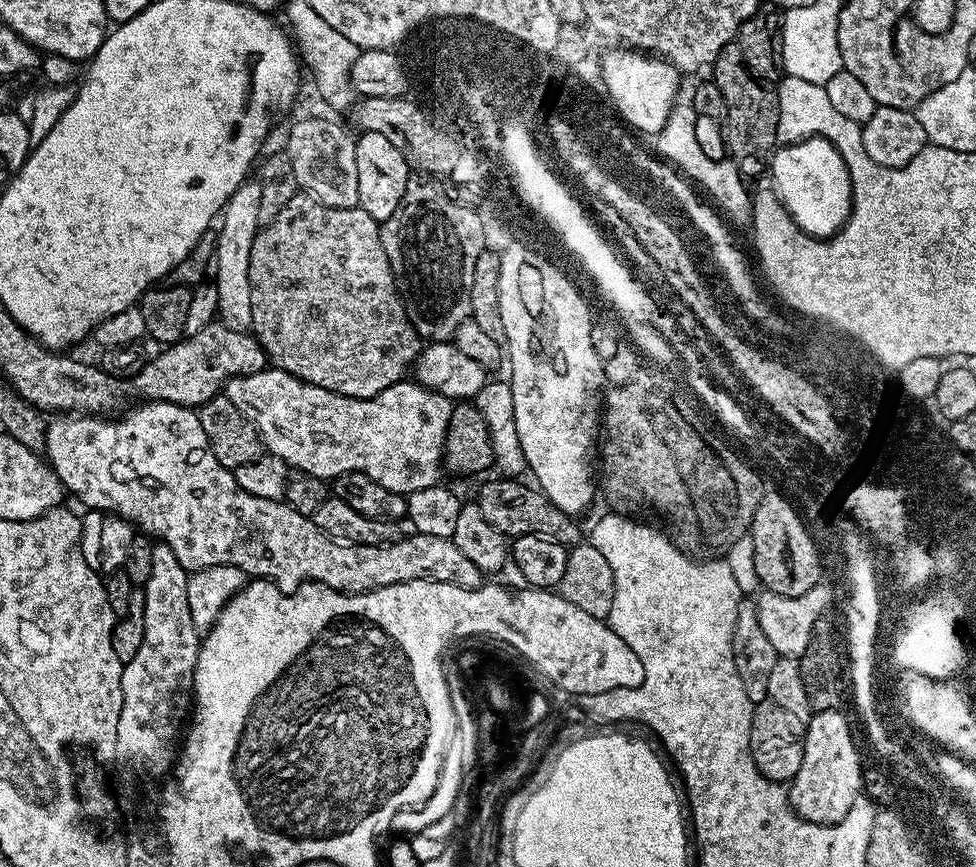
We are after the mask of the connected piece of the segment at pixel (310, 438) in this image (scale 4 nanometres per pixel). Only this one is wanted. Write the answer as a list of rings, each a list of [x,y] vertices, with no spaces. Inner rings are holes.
[[[269,366],[258,374],[236,376],[228,381],[226,395],[259,428],[265,449],[271,455],[282,458],[289,469],[314,474],[314,478],[325,482],[335,481],[350,472],[361,472],[374,478],[374,482],[381,486],[386,486],[386,490],[401,494],[426,490],[426,486],[441,483],[444,439],[453,401],[441,392],[432,392],[411,379],[401,380],[374,398],[359,400],[322,390],[294,378],[289,372]]]

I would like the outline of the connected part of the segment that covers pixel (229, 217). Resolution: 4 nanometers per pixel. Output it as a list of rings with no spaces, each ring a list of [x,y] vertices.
[[[245,179],[225,204],[222,219],[219,221],[219,224],[221,223],[220,232],[218,231],[216,236],[214,281],[218,288],[218,316],[221,321],[235,322],[240,326],[248,326],[252,323],[250,314],[250,250],[256,233],[261,227],[258,218],[258,206],[261,202],[262,186],[259,179]]]

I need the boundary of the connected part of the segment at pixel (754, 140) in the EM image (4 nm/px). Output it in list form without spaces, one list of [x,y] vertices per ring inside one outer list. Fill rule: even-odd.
[[[733,42],[718,54],[716,63],[711,65],[711,79],[718,86],[719,103],[724,103],[724,140],[736,156],[764,156],[777,147],[778,114],[780,103],[778,91],[771,83],[759,80],[748,69],[739,43]]]

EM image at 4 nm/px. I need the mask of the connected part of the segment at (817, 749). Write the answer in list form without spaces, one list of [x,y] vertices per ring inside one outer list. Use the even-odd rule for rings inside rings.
[[[843,711],[815,713],[804,729],[804,753],[798,774],[790,781],[788,802],[792,810],[815,824],[836,824],[859,798],[859,750],[850,738],[850,726]]]

